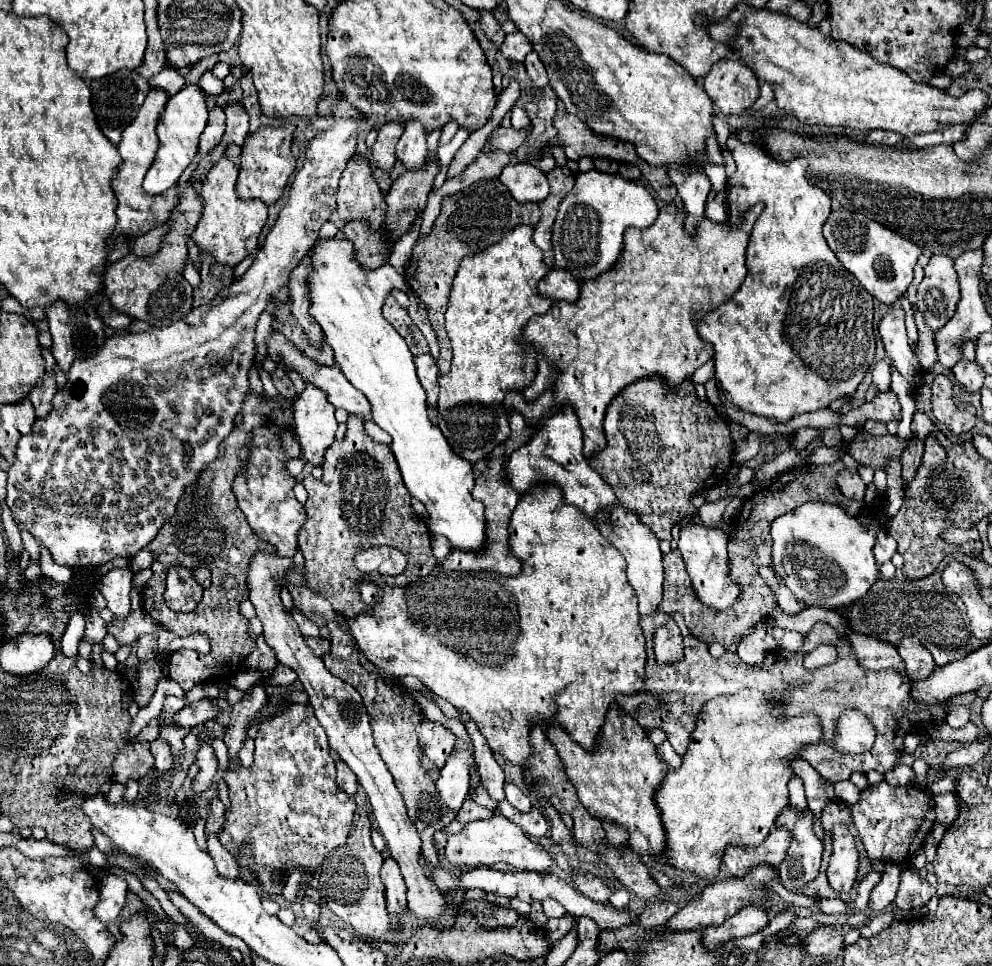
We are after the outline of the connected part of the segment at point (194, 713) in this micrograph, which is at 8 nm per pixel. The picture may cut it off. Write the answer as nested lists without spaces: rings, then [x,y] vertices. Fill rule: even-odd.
[[[200,700],[196,704],[184,706],[184,710],[180,710],[174,718],[176,718],[178,726],[192,728],[192,726],[202,726],[208,720],[214,720],[218,714],[220,714],[220,706],[218,704],[208,702],[208,700]]]

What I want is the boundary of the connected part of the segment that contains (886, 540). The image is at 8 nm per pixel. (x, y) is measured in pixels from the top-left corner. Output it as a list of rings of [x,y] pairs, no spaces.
[[[880,530],[880,534],[876,536],[876,544],[874,544],[874,558],[876,558],[876,562],[884,564],[894,554],[896,554],[896,540],[888,532]]]

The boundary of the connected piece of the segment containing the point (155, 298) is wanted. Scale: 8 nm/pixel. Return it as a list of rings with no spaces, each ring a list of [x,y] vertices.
[[[188,184],[188,188],[182,190],[182,198],[172,212],[172,218],[168,220],[172,230],[164,236],[160,252],[154,258],[144,260],[128,254],[126,258],[108,266],[108,270],[104,272],[104,292],[110,298],[114,310],[160,328],[180,320],[192,308],[192,286],[182,278],[180,272],[188,258],[186,240],[200,220],[200,206],[200,198],[196,196],[192,184]]]

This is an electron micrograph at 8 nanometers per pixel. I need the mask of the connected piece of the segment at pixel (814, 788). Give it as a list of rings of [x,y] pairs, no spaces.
[[[794,758],[790,762],[790,768],[796,776],[800,776],[804,780],[808,808],[810,806],[826,806],[834,798],[834,786],[828,780],[820,778],[820,774],[816,774],[816,770],[812,770],[812,766],[808,766],[808,762]]]

